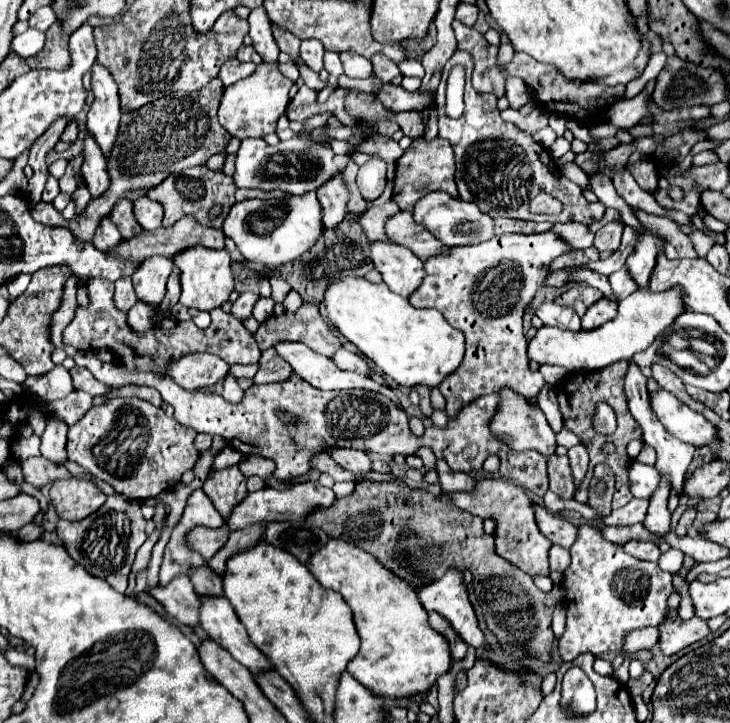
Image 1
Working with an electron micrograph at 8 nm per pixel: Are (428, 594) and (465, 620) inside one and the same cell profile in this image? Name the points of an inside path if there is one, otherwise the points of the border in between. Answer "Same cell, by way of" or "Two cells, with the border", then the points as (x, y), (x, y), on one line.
Same cell, by way of (434, 604)

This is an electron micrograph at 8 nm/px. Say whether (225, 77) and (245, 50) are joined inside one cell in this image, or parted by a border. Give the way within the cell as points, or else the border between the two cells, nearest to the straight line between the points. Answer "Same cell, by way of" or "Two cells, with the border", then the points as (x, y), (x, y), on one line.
Two cells, with the border (236, 58), (243, 62), (252, 62), (257, 66)

